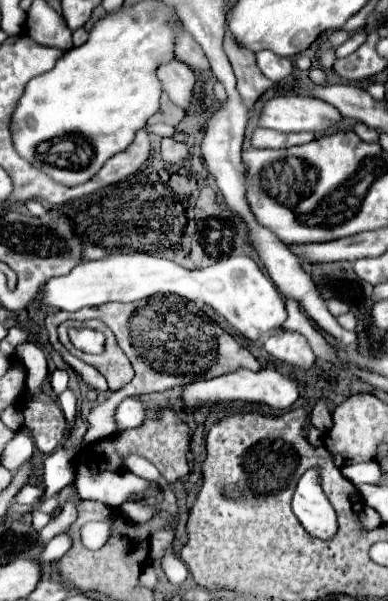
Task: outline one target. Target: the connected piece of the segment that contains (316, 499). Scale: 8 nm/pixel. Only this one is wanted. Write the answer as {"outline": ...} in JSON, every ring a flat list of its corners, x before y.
{"outline":[[306,471,302,475,292,499,292,509,310,535,332,539,338,529,337,515,318,481,318,471]]}

